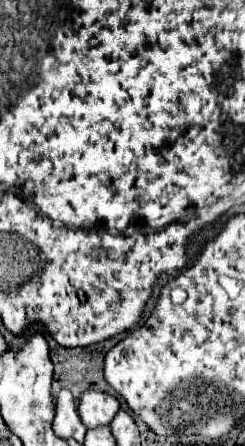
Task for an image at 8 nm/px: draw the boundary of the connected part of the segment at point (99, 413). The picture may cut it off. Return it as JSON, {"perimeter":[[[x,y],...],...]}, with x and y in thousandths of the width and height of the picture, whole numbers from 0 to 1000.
{"perimeter":[[[355,874],[322,892],[322,933],[355,960],[429,955],[486,919],[486,897],[437,879]]]}

